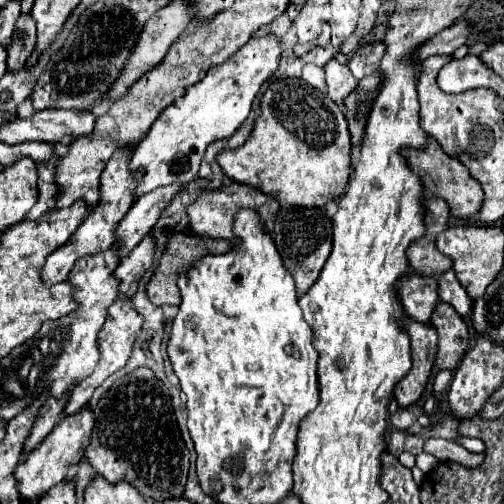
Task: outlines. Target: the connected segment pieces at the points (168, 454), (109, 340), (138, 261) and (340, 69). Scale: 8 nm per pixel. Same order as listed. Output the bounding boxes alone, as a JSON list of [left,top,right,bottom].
[[84,368,190,500],[62,300,144,416],[114,234,154,298],[324,60,356,104]]

